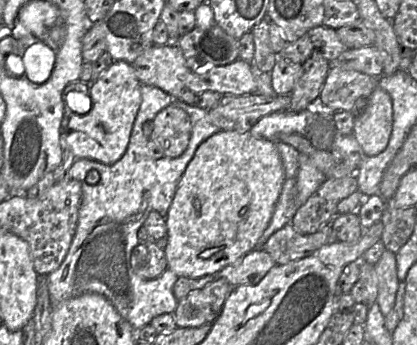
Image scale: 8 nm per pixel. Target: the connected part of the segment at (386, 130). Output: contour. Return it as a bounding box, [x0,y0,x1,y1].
[353,87,393,156]

